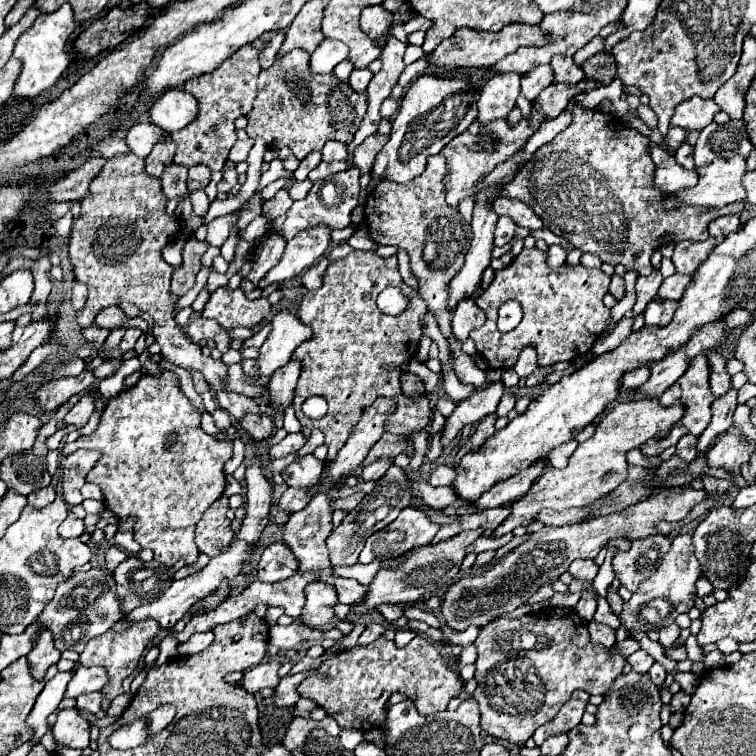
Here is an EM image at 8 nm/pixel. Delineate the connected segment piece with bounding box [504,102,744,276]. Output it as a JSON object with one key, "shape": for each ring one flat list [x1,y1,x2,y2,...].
{"shape":[[574,102,568,104,574,112,574,122,562,130,552,142,544,144,522,166,516,178,504,186,504,196,526,202,556,236,562,236,582,252,598,254,602,262,622,264,640,276,652,272,650,256,664,244,682,240,708,238,708,224,726,214,740,214,744,202,734,202,724,208,698,208,684,204,678,196,654,188,654,162,648,152,648,140,640,132,624,126,614,114,602,110,584,110]]}

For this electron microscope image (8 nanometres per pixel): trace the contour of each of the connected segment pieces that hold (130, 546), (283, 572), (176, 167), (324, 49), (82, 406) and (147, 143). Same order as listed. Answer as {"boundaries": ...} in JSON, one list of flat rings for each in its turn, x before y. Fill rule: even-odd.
{"boundaries":[[[128,518,126,522,122,522,122,524,118,526,118,532,116,532,116,536,114,536,114,542,116,542,118,548,126,550,130,556,136,556,136,554,142,550,142,546,134,540,132,528,134,528,134,518]],[[284,542,270,544,264,548,262,558,258,562,258,580,262,582,278,582,282,578,294,576,298,570,298,560,292,550]],[[170,164,166,166,164,174,162,174,162,186,164,186,164,194,172,200,180,194,186,194,186,176,188,176,188,168,180,166,180,164]],[[324,40,310,58,310,70,314,74,330,74,336,64,348,58,348,46,336,40]],[[84,394,80,398,80,402,64,416,64,424,80,428,80,426,84,426,88,422,88,418,90,418,92,412,94,412,94,400,92,400,92,396]],[[140,122,140,124,134,124,132,128,128,128,126,132,126,144,128,148,140,156,140,158,146,158,152,150,152,146,162,138,162,130,150,122]]]}

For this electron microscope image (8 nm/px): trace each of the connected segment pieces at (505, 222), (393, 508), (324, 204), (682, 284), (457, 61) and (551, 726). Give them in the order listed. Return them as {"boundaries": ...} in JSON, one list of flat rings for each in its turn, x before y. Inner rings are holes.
{"boundaries":[[[500,216,498,226,496,226,496,240,494,240,494,244,496,244,496,246,504,246,506,242,512,240,514,232,516,232,514,220,508,218,508,216]],[[390,466,386,476,378,480,378,486,352,512,346,514,342,524,336,526,332,530,332,534,326,538,326,546,330,550,332,566,352,566,352,564,356,564,358,554,364,548,366,538,370,534,386,528,390,522,394,522,398,518,400,510,406,508,410,500,412,500,412,496,410,496,410,486,408,486,404,470,398,468,398,466]],[[354,166,346,172,332,174,330,178,316,180,312,190,308,192,308,196,304,200,294,202,292,208,284,216,278,216,272,222,274,230,278,230,286,240,290,240,298,232,314,228,318,224,326,224,328,228,346,228,346,226,350,226,352,224,352,210,358,206,358,194,360,194,358,178,360,178,360,170]],[[674,274,664,279,660,290,658,290,658,298,662,300,680,300,686,286,690,284,691,276]],[[510,24,502,28,500,32,476,32,470,28,458,30,452,38,442,42,432,54,426,58,434,66,444,66,444,68,470,68,470,66,494,66,498,60,504,56,516,52,522,46,544,46,550,38,538,28,538,26,528,26,528,24]],[[576,690,576,692,572,694,572,698,560,708,560,714,558,714,554,720,550,720,548,724,540,726,540,728,534,732,532,738,534,738,536,746,540,746,540,744,542,744,548,736,552,736,552,734,562,734,562,732,572,730,574,726,578,726,580,720,582,720,584,708,586,708,586,704,588,704,588,698,590,698,590,694,586,694,584,690]]]}

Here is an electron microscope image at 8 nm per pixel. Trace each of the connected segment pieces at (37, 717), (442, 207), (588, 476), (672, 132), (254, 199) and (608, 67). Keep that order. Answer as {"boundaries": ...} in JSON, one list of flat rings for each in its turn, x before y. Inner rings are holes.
{"boundaries":[[[58,672,52,680,46,682,44,690,40,692,34,704,34,710,30,712,30,718,28,718,28,724,34,728,34,740,40,740,48,732,46,720,62,702,66,684,70,682,70,678,72,678,72,672]],[[430,156,426,170,406,182,406,184,396,184,396,182,380,182,368,196,366,206,364,206,364,216,366,216,366,226,370,238,382,246,396,246,408,252,410,258,410,268,420,280,420,296,428,304,428,312,432,312,438,320,440,332,446,336,450,342,454,338,450,330,450,312,446,308,448,302,448,282,458,274,462,268,466,250,470,248,470,238,472,230,470,224,460,216,460,212,452,206,446,204,446,186,444,186,444,176,446,176,446,162,444,156]],[[644,398,644,400,618,404,598,422,596,434,576,448,576,452,572,454,564,470,556,470,550,466,542,474,542,478,534,482,528,494,522,500,512,504,512,514,496,528,494,538,512,532,516,526,522,526,524,522,528,526,534,520,534,516,544,508,552,508,552,510,582,508,606,496,628,476,626,454,634,448,642,448,650,438,666,438,670,430,676,426,676,422,682,418,682,414,684,414,684,406,678,400,670,406,662,406,658,398],[606,474,608,474,608,480,604,484,602,480]],[[670,128,668,134,664,136,664,148,668,148,670,152,676,152,678,146,686,140,686,130,682,128]],[[255,193,239,210,237,226,240,230,246,228,254,218,262,215,262,200,259,193]],[[594,54,582,64,582,70,586,72,586,78,610,84,616,78,616,66,614,66,614,56,612,54]]]}

